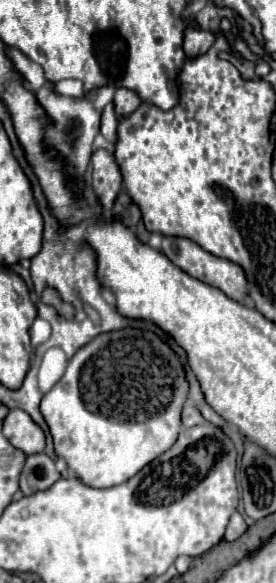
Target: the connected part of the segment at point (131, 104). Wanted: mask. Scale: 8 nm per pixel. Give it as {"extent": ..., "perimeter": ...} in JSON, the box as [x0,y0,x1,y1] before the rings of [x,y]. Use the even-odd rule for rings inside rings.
{"extent":[114,87,140,117],"perimeter":[[[120,87],[120,89],[116,91],[116,95],[114,95],[114,105],[116,105],[118,117],[122,117],[122,115],[128,115],[128,113],[132,113],[132,111],[138,109],[140,97],[138,97],[136,91],[126,89],[126,87]]]}

